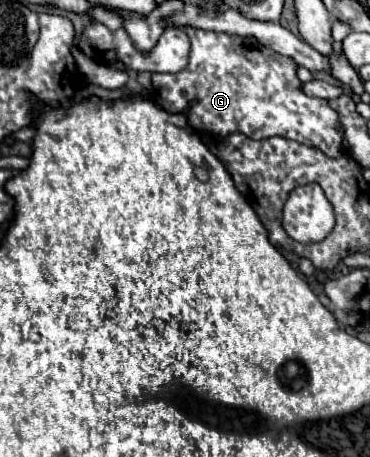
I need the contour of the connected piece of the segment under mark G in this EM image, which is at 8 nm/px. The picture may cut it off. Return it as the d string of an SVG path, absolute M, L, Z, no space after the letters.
M186 27L184 31L192 41L188 67L176 75L152 75L156 97L168 113L186 113L188 123L196 131L214 131L222 137L244 133L252 139L280 135L318 147L328 157L342 155L338 115L324 99L308 97L300 91L294 59L278 53L260 53L262 47L246 47L236 35L194 27Z

